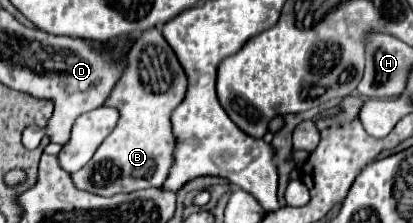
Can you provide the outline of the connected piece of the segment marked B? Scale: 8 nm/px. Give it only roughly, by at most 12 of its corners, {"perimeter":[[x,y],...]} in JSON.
{"perimeter":[[159,28],[141,34],[107,104],[115,130],[77,188],[161,186],[187,76]]}

